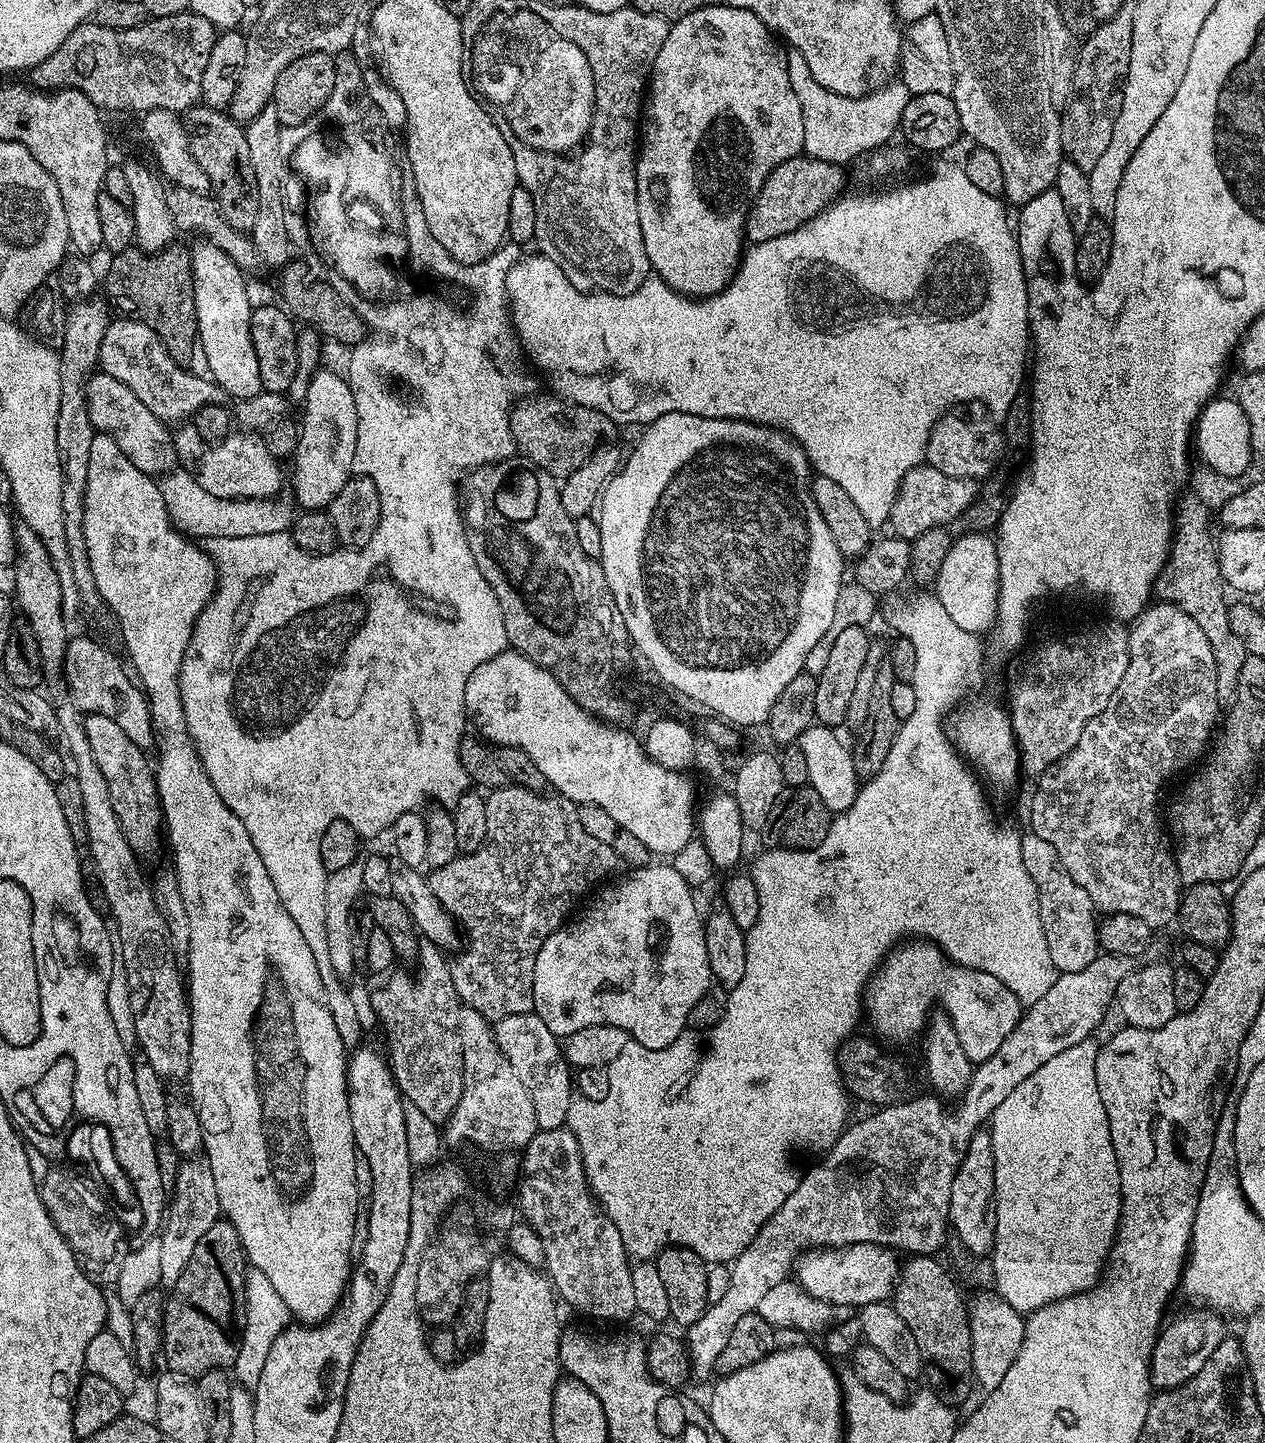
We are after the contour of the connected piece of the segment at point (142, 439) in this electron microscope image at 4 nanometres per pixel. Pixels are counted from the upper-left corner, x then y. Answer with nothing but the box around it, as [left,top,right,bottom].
[84,370,177,478]

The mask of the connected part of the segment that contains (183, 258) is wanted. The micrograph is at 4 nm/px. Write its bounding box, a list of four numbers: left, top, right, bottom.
[102,246,198,366]

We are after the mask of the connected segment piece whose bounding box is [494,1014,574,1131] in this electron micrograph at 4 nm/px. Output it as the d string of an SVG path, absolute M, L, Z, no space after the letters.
M535 1014L502 1018L495 1021L494 1031L502 1054L506 1054L510 1066L514 1066L518 1078L522 1078L522 1086L526 1086L530 1102L534 1102L537 1129L565 1127L574 1099L574 1076L564 1060L561 1041Z

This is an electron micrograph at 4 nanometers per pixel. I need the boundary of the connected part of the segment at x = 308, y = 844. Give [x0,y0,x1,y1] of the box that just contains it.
[180,253,537,1016]

